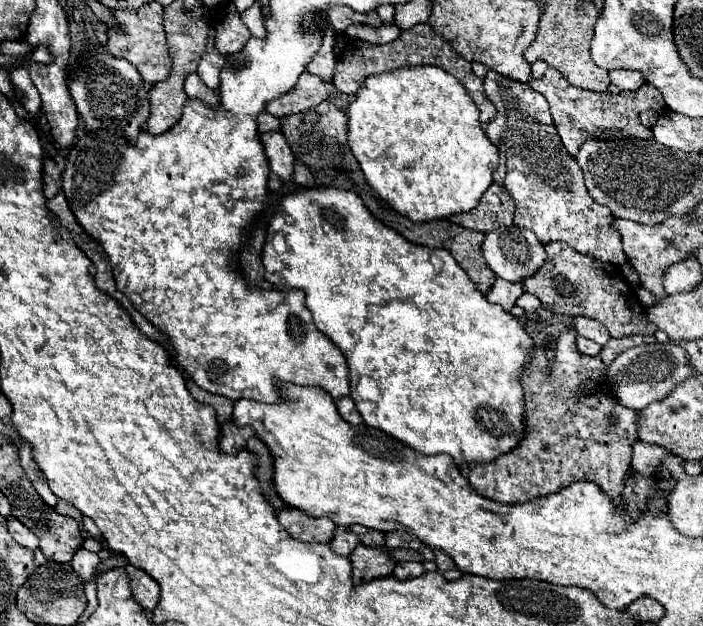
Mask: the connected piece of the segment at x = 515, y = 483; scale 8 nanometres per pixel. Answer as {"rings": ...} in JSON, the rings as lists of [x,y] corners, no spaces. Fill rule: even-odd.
{"rings":[[[566,330],[558,336],[558,354],[554,360],[548,360],[544,352],[534,352],[532,364],[522,378],[526,394],[526,440],[522,440],[514,452],[494,460],[494,464],[470,468],[468,480],[472,488],[480,496],[500,504],[524,504],[528,500],[554,494],[576,480],[588,480],[600,486],[600,490],[612,498],[618,510],[626,508],[622,504],[622,490],[632,468],[632,444],[638,440],[640,412],[622,406],[604,384],[598,384],[598,380],[602,380],[604,370],[614,362],[614,358],[632,346],[636,346],[634,336],[610,338],[598,356],[584,356],[576,350],[576,334]]]}

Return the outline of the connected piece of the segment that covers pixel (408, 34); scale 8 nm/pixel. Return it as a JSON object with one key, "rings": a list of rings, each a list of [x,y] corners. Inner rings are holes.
{"rings":[[[418,24],[410,30],[402,30],[400,38],[396,38],[394,42],[390,44],[368,44],[368,42],[362,42],[362,40],[348,40],[346,48],[342,51],[342,54],[338,56],[338,64],[336,64],[336,74],[334,74],[334,88],[338,92],[344,92],[344,94],[356,94],[362,80],[370,74],[380,74],[380,72],[386,72],[386,70],[396,70],[396,68],[404,68],[404,66],[416,66],[416,64],[430,64],[430,66],[438,66],[442,70],[446,70],[448,74],[456,76],[460,80],[460,84],[468,90],[470,98],[474,100],[474,104],[478,106],[480,110],[480,120],[484,124],[488,124],[490,120],[494,120],[496,116],[496,108],[494,104],[486,98],[486,92],[484,92],[484,86],[482,86],[482,78],[478,78],[474,72],[472,72],[472,64],[468,60],[464,60],[462,56],[458,56],[458,52],[454,52],[454,48],[438,34],[432,32],[430,24]]]}

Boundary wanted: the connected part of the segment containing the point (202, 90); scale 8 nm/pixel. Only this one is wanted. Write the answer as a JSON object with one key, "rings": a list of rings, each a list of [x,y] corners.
{"rings":[[[192,72],[190,76],[186,76],[186,80],[184,80],[184,90],[186,90],[188,98],[204,100],[204,102],[210,104],[210,106],[218,104],[218,96],[216,96],[216,92],[210,90],[210,88],[198,78],[198,74],[194,74],[194,72]]]}

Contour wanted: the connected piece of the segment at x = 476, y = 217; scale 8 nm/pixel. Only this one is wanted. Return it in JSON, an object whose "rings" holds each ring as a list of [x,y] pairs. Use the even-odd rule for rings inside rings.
{"rings":[[[492,184],[476,208],[462,212],[462,214],[452,214],[448,220],[464,228],[490,232],[500,226],[510,226],[512,212],[514,212],[514,200],[506,192],[506,188]]]}

